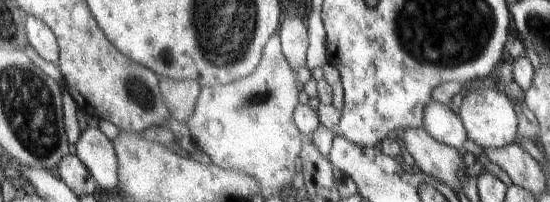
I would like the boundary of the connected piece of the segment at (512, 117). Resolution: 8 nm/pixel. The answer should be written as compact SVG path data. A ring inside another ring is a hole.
M475 84L473 88L467 88L467 91L468 94L464 97L460 110L458 110L467 140L471 140L481 149L502 148L516 142L521 131L511 97L495 88L483 87L478 84Z

